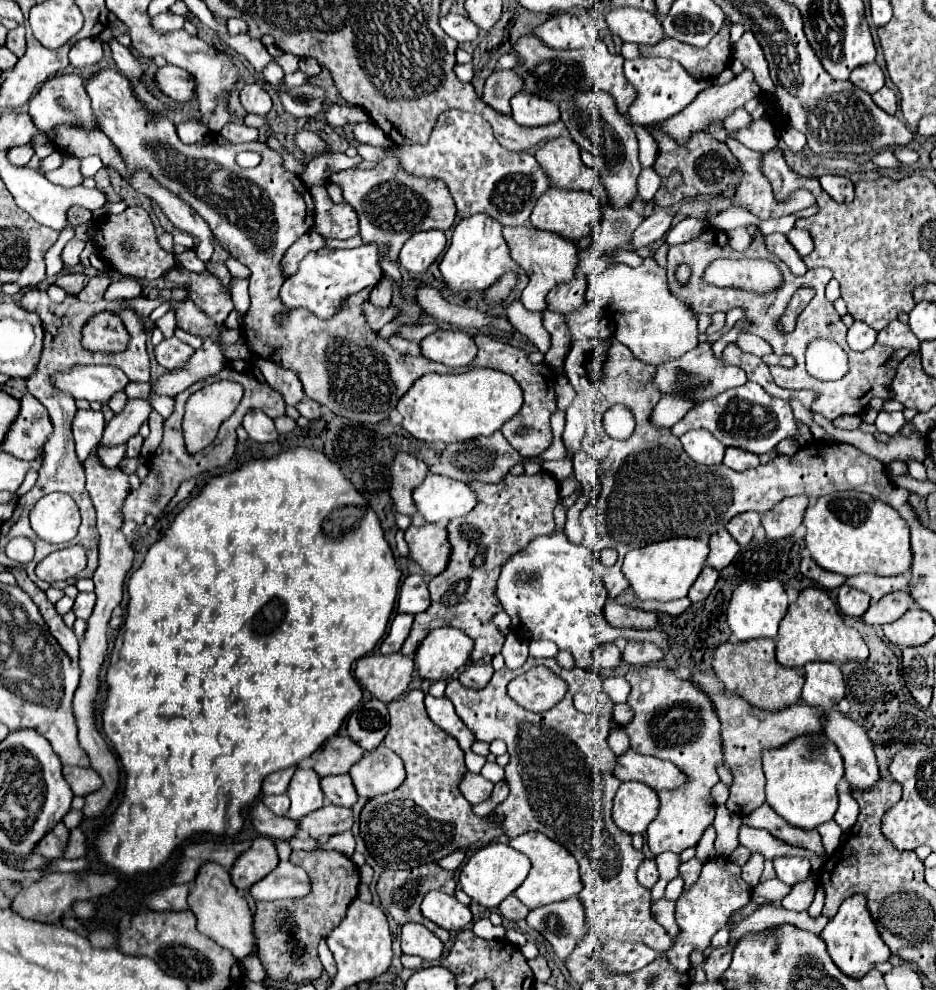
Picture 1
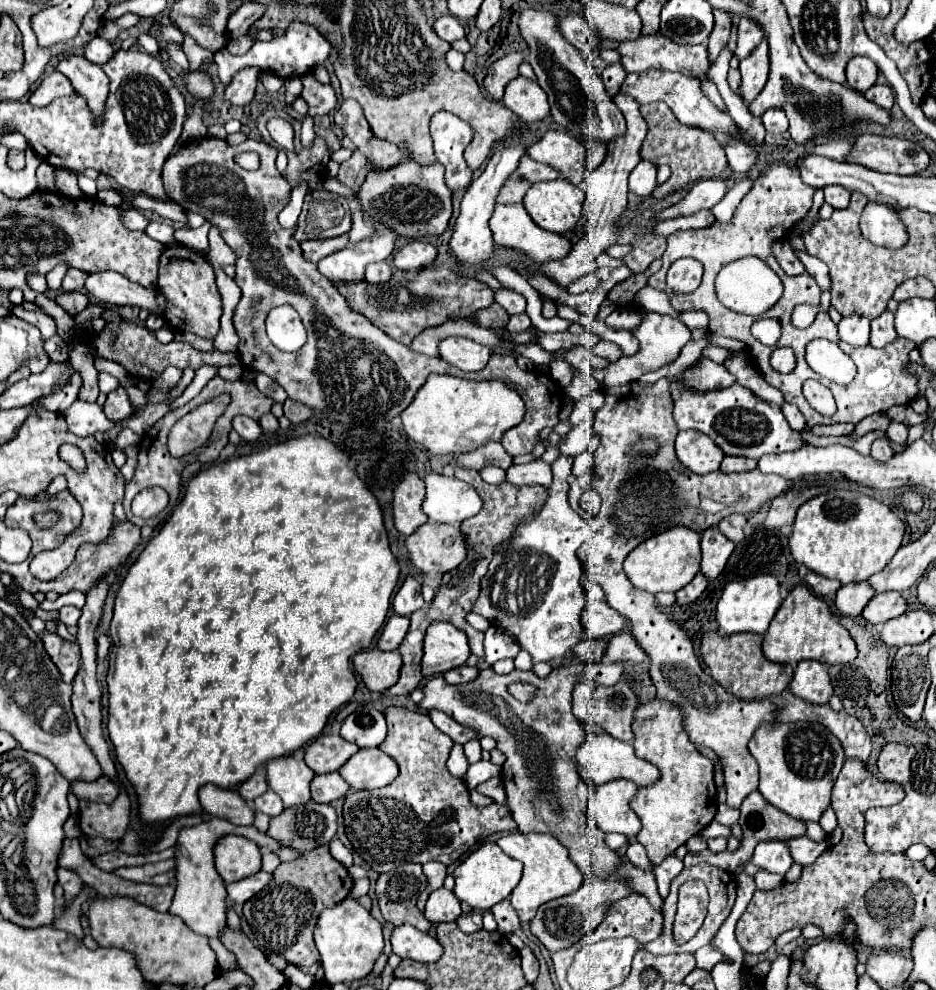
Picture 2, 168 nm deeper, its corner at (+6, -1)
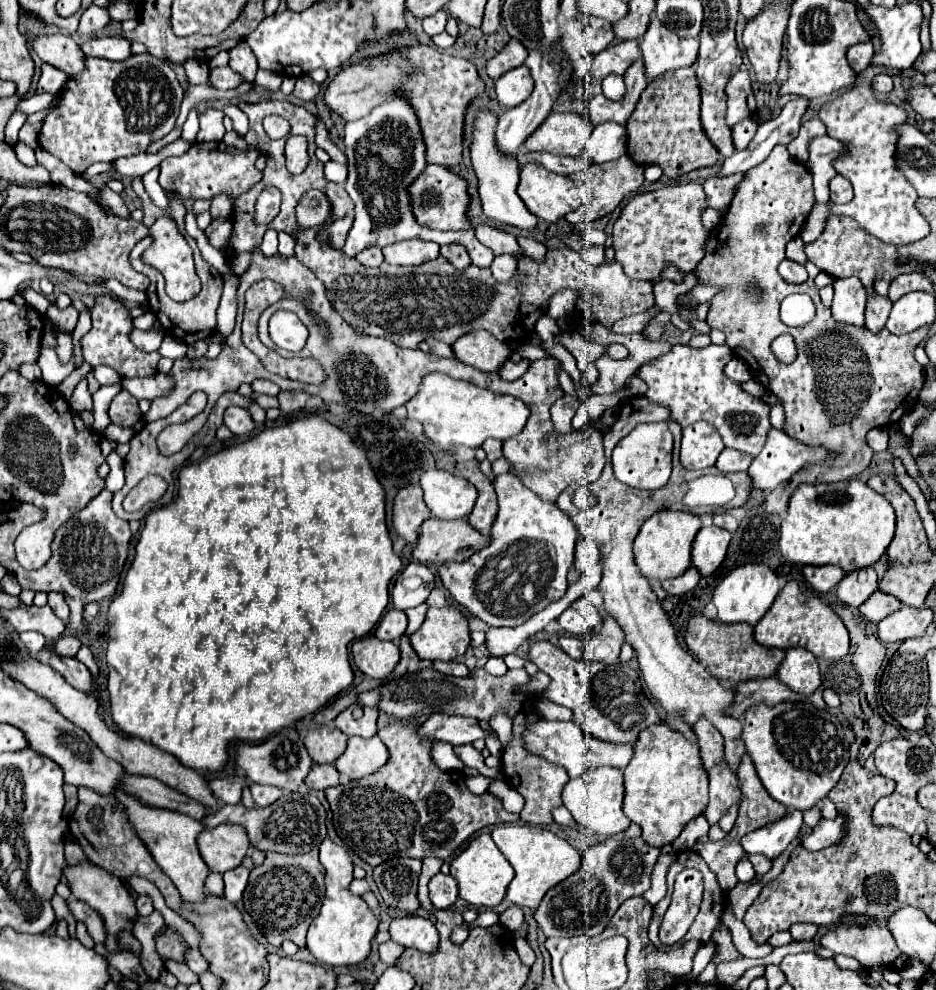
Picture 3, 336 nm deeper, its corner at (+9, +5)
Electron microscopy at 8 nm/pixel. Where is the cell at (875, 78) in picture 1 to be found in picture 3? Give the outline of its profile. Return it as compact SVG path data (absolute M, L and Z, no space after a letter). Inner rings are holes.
M872 41L852 45L852 47L848 49L848 63L850 63L850 67L852 67L854 71L862 73L862 71L868 67L868 59L872 59L872 51L874 51Z

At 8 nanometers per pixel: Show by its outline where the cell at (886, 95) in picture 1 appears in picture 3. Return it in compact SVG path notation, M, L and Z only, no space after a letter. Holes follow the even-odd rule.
M880 73L872 79L872 87L878 93L890 93L892 91L892 77L886 75L886 73Z

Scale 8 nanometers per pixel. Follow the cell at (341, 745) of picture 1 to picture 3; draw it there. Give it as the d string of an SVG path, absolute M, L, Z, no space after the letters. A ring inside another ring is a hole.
M332 723L320 725L304 735L304 745L314 763L334 763L346 747L346 739Z

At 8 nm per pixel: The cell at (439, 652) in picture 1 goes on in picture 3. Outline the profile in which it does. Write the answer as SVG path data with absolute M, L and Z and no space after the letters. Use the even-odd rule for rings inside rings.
M428 607L422 627L410 637L420 659L454 661L470 647L466 615L456 607Z

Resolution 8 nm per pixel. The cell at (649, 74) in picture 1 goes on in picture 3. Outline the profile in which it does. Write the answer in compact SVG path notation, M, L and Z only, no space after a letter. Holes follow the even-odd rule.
M608 75L602 79L602 93L608 99L622 99L624 97L624 79L620 75Z

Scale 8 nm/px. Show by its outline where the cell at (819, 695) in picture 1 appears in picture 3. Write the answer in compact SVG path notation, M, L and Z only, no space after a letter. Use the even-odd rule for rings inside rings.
M790 647L786 651L786 657L780 663L776 677L794 693L800 693L804 697L812 695L822 685L818 661L804 647Z

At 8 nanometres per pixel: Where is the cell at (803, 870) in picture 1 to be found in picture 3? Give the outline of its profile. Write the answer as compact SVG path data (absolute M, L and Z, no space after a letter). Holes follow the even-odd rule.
M792 809L782 819L764 825L752 833L746 833L740 839L740 845L744 851L748 851L748 855L762 853L768 859L776 859L798 835L800 827L802 827L802 811Z

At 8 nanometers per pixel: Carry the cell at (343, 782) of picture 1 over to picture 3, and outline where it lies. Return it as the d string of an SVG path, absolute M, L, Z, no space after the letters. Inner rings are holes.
M312 765L310 775L304 779L304 783L308 785L308 789L324 791L328 787L338 785L338 777L340 773L336 771L334 765Z

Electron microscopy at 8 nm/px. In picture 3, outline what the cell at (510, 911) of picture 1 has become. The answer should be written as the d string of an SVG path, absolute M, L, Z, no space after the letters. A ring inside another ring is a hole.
M516 905L508 907L508 909L500 915L500 923L502 923L508 931L518 929L518 927L524 923L524 913L522 913L522 909L516 907Z

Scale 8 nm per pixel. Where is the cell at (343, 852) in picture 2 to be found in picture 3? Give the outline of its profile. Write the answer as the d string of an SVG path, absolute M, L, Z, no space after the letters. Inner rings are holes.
M330 839L320 845L320 863L326 869L326 899L320 913L312 921L306 937L306 949L316 957L316 963L328 967L358 965L370 953L370 941L376 935L378 919L364 903L362 897L350 893L352 881L352 859L350 855Z

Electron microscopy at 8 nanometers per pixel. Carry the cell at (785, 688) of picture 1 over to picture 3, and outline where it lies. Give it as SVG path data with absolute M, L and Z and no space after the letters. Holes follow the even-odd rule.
M692 615L684 633L684 643L688 649L696 655L696 659L706 665L706 669L720 681L748 681L748 679L764 679L774 677L776 667L780 667L780 661L784 659L784 649L770 649L754 639L754 627L748 623L732 623L724 625L712 619L706 619L704 615Z

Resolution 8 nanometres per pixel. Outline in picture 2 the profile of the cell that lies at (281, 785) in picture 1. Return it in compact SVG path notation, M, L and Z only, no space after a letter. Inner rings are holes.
M265 771L255 773L255 775L249 777L243 785L239 785L239 793L241 793L241 797L247 799L247 801L253 801L255 797L263 795L265 791L269 791L269 783L267 783L267 777L265 777Z

